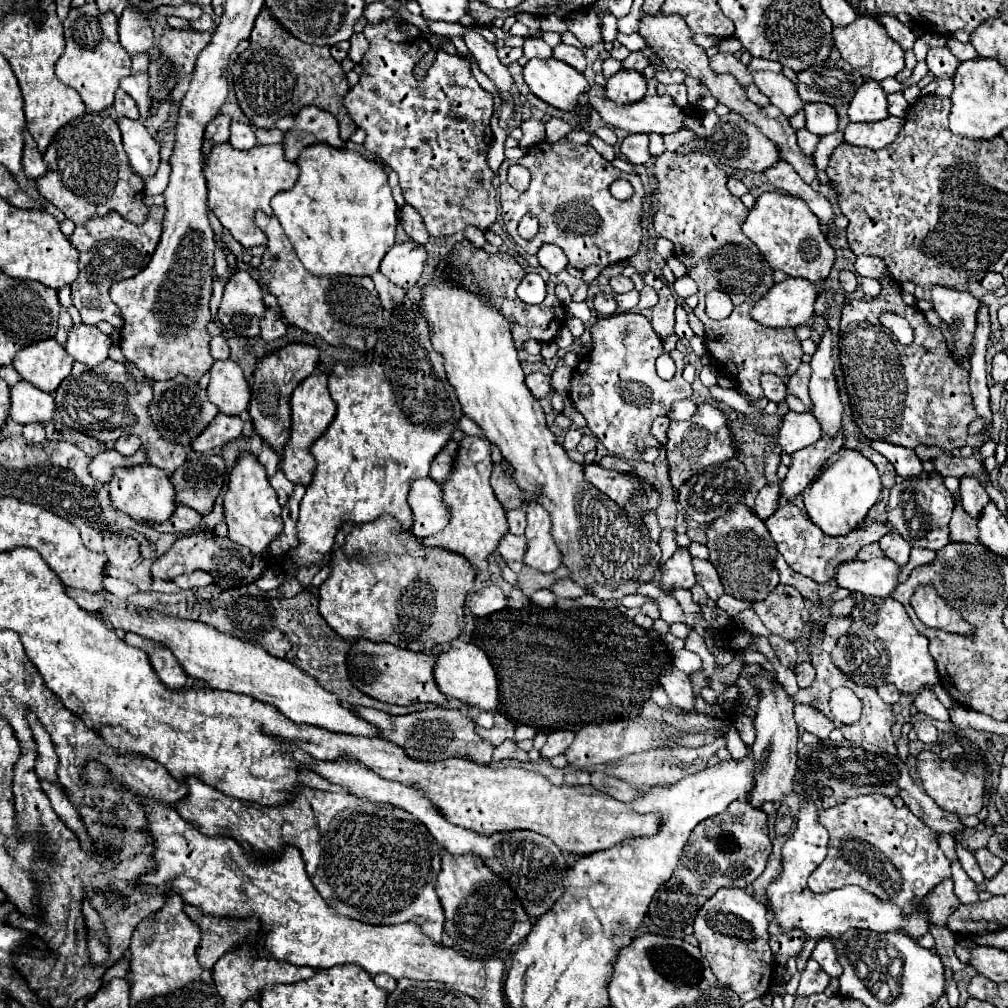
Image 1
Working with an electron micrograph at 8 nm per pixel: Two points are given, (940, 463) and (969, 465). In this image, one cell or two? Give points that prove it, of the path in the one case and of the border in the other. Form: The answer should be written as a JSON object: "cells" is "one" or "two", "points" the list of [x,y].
{"cells":"one","points":[[955,470]]}

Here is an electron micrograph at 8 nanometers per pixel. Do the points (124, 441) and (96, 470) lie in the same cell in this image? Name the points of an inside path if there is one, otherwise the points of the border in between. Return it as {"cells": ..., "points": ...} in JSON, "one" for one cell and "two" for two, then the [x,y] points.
{"cells":"two","points":[[115,449],[117,450],[117,452],[120,452],[124,457],[131,457],[133,456],[133,454],[136,454],[140,450],[140,447],[142,445]]}

